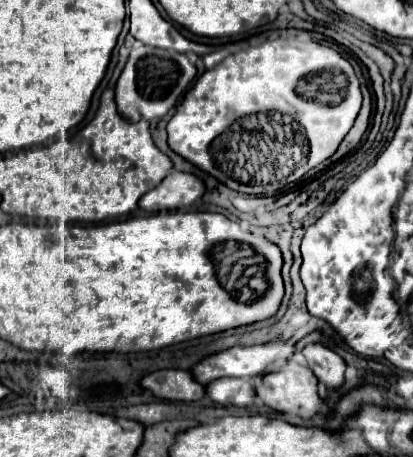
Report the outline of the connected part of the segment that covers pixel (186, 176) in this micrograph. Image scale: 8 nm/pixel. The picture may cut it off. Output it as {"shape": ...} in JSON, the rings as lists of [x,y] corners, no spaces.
{"shape":[[[172,171],[156,189],[148,191],[140,199],[140,207],[146,211],[166,211],[193,205],[196,199],[204,195],[206,187],[200,177],[192,173]]]}

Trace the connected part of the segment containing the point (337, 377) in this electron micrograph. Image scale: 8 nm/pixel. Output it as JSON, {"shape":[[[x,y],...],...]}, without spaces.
{"shape":[[[310,343],[302,349],[302,355],[318,381],[322,381],[328,389],[338,389],[344,385],[346,363],[338,353],[320,343]]]}

